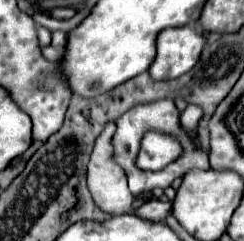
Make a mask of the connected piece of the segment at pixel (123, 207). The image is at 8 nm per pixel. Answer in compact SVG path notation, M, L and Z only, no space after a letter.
M110 121L102 131L102 135L96 139L96 145L88 163L88 189L92 193L94 203L102 207L102 211L110 215L122 215L132 211L132 203L136 199L150 201L152 193L146 191L146 193L134 195L128 189L124 171L110 159L112 155L110 139L114 135L114 129L116 129L116 123Z

